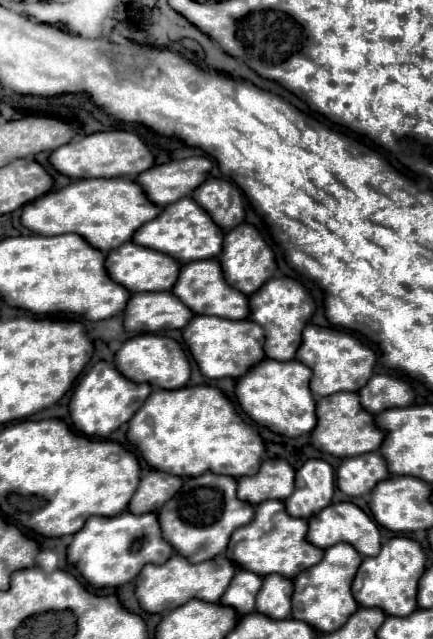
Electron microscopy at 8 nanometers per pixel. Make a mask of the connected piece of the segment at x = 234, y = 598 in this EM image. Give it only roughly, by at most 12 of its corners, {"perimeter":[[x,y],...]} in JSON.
{"perimeter":[[237,570],[221,596],[221,606],[233,606],[245,616],[255,608],[263,578]]}

